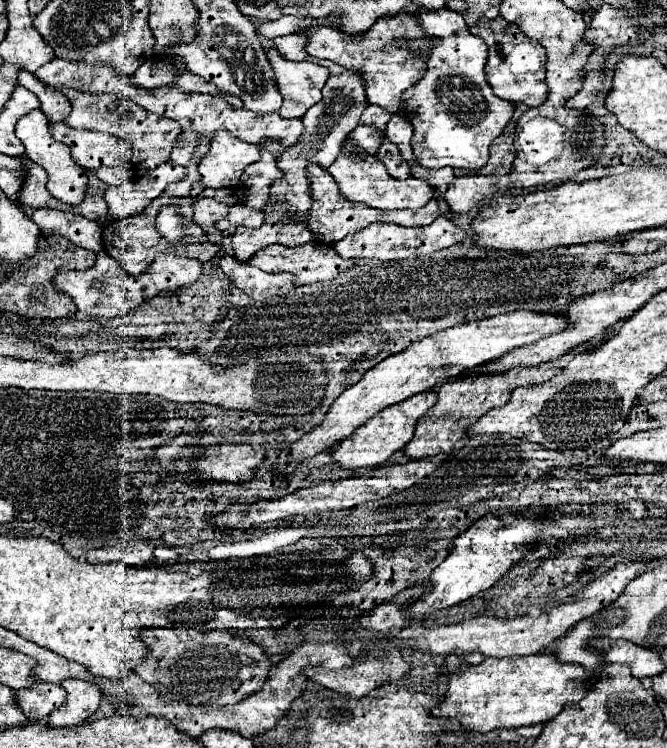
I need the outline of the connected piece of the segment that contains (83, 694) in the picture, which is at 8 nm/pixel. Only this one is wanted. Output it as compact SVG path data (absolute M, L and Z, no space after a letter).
M64 681L62 685L68 693L66 703L56 709L48 717L50 729L62 729L62 727L78 727L88 721L88 717L100 707L100 691L96 685L88 685L84 681Z

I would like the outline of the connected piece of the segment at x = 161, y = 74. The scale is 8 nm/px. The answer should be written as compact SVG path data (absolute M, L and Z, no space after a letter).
M162 59L156 61L146 61L134 75L132 75L132 83L140 89L158 89L164 87L168 83L172 83L174 79L174 67Z

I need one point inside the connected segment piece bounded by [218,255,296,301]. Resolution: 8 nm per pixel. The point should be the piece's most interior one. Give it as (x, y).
(259, 284)

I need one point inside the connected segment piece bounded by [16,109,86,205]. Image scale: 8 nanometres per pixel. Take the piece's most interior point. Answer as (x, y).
(66, 181)

